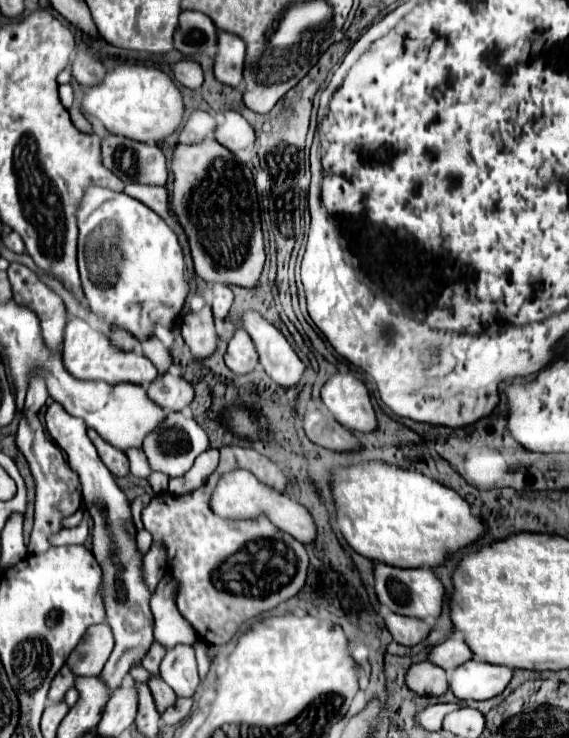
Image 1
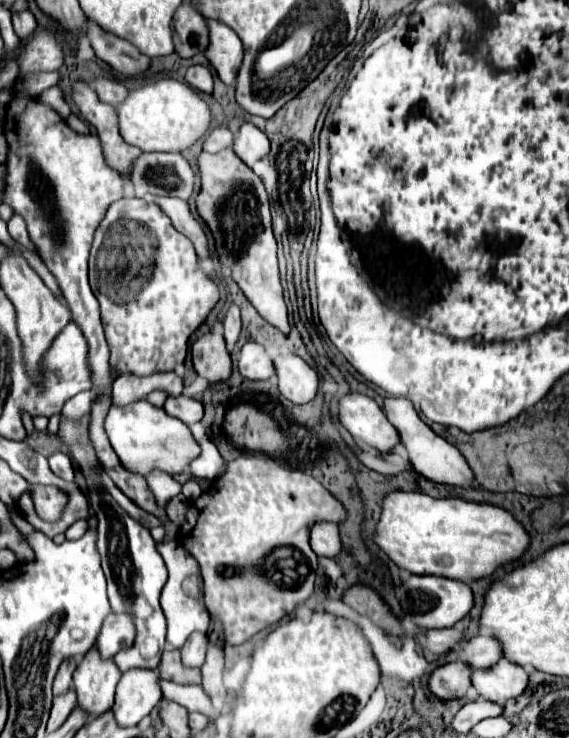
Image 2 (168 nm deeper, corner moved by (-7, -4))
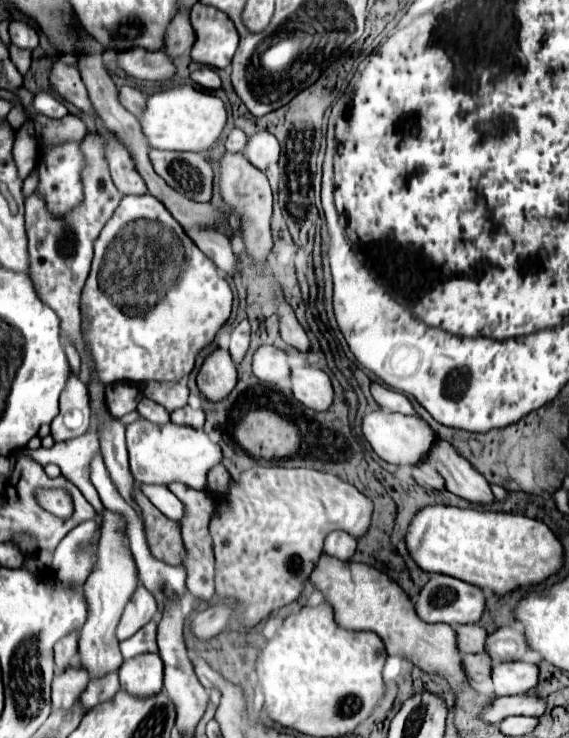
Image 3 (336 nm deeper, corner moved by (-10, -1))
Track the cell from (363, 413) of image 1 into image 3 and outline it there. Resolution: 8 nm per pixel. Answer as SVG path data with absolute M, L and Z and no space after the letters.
M378 410L378 412L366 414L362 420L362 432L364 432L366 440L370 442L372 450L382 460L386 460L388 464L396 464L396 466L416 466L418 462L424 462L426 454L438 440L434 430L420 416L416 416L416 414L404 416L404 414L394 414L388 410Z

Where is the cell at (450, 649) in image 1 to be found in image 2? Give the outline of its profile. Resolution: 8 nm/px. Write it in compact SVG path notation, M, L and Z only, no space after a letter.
M477 635L467 641L461 661L465 661L471 669L487 669L501 659L501 645L495 637Z

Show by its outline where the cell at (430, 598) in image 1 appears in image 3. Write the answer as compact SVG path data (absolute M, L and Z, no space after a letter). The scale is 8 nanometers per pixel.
M432 574L428 584L422 588L418 602L416 602L416 612L424 622L446 622L446 624L478 624L482 614L484 614L484 592L478 586L472 586L468 582L462 582L452 576L444 574Z

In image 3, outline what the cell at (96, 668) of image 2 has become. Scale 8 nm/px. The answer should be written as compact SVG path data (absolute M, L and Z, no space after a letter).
M104 508L100 514L100 536L96 544L96 562L94 562L94 568L88 580L82 586L82 594L86 596L86 604L88 604L88 618L80 630L78 652L80 652L80 664L90 672L92 678L100 678L120 668L124 658L120 654L114 630L124 612L126 600L130 600L130 596L134 594L138 586L134 558L130 556L128 544L126 548L122 548L122 536L118 536L118 528L122 528L122 536L126 536L126 524L122 524L122 516L114 516L114 512Z

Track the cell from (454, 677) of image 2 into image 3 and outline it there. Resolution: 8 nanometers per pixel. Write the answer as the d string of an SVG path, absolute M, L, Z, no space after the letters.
M486 652L480 654L464 654L464 668L472 682L482 682L492 672L492 660Z

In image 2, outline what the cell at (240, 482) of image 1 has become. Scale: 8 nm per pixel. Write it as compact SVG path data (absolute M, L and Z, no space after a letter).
M331 521L313 523L309 527L309 543L319 557L335 557L341 551L337 525Z

